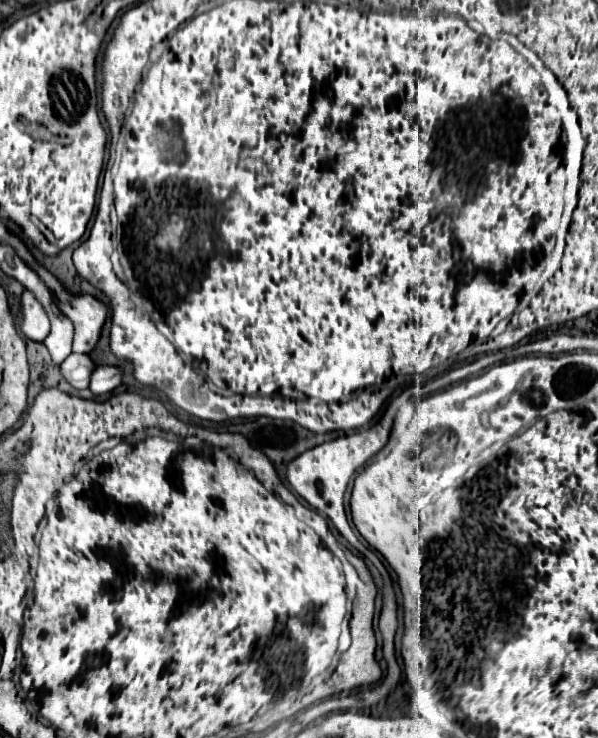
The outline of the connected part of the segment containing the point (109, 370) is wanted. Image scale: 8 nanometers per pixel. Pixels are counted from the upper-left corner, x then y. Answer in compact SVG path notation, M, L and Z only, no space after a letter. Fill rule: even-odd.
M96 367L90 377L88 389L94 397L100 397L114 391L120 385L120 379L122 379L122 371L118 367Z

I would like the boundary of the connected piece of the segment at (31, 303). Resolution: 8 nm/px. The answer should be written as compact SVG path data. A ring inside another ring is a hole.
M24 291L20 297L20 307L22 307L22 323L20 323L22 335L30 341L44 341L50 331L50 321L42 305L30 291Z

